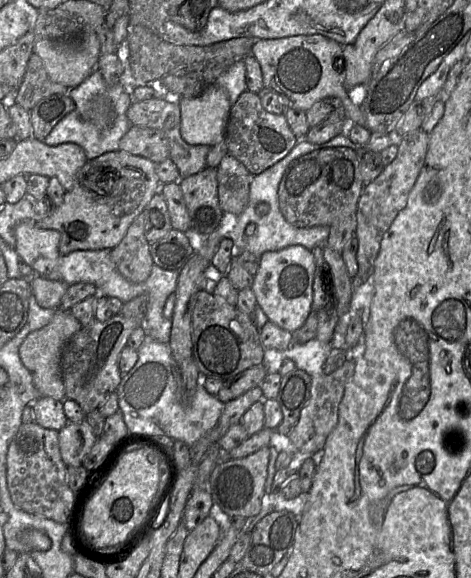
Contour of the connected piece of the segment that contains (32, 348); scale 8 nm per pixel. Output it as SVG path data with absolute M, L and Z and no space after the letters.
M57 309L49 324L31 332L20 345L19 357L31 373L34 386L41 397L50 397L57 401L66 399L60 369L61 352L68 340L81 328L81 323L69 309Z

